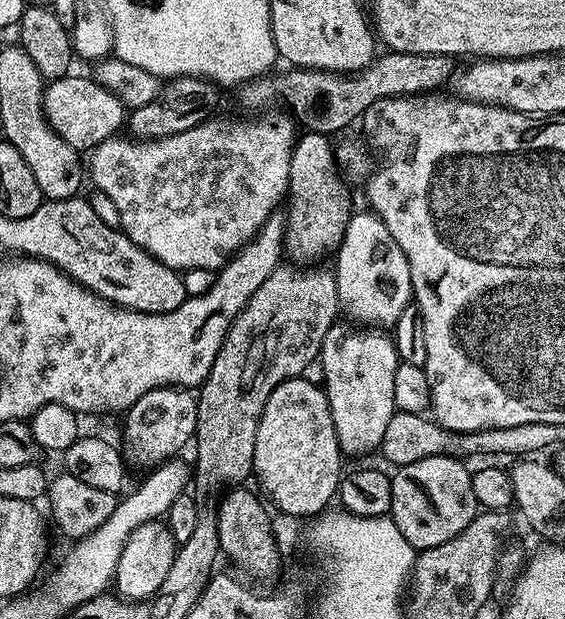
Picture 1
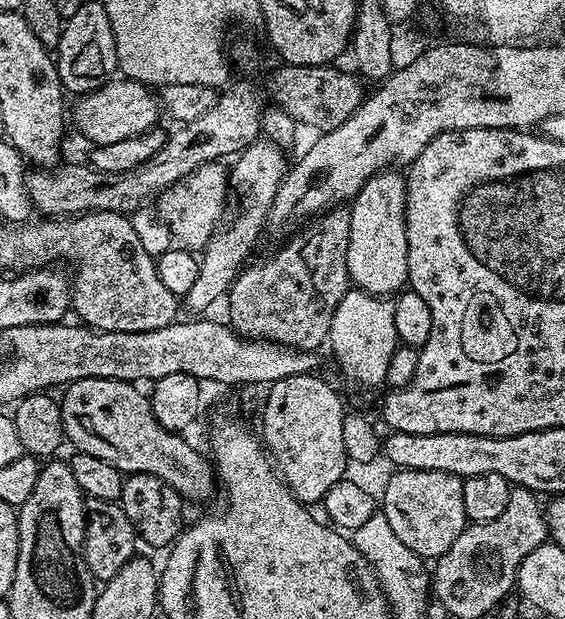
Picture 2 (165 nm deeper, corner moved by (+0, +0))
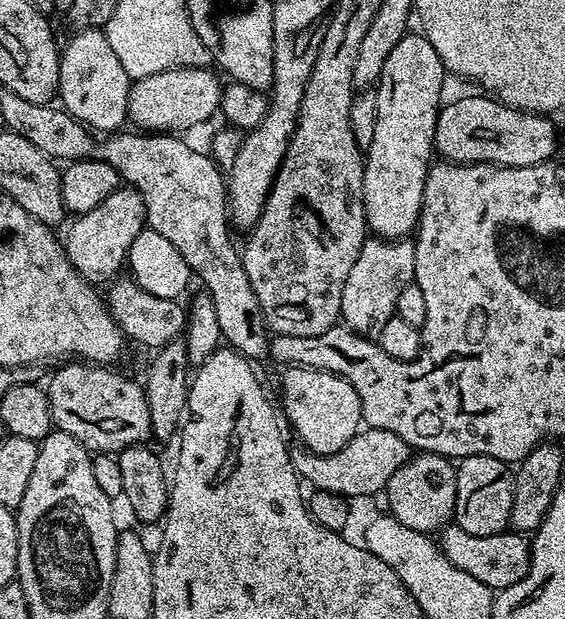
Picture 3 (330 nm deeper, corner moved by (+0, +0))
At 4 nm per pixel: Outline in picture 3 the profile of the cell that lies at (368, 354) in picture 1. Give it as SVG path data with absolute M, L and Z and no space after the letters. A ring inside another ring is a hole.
M369 238L362 250L358 250L358 262L350 269L350 274L342 286L342 306L340 320L351 332L361 338L379 337L382 326L396 315L398 294L416 279L414 270L415 243L411 239L386 240Z

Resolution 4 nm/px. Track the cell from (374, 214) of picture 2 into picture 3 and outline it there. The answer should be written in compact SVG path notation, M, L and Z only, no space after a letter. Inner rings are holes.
M409 34L390 50L390 58L386 58L386 66L382 66L380 79L374 85L378 122L374 122L374 142L370 142L364 158L364 217L377 237L386 240L408 238L420 223L424 183L434 160L436 116L442 107L440 95L444 92L444 76L446 69L442 58L438 58L438 50L430 46L423 34Z

